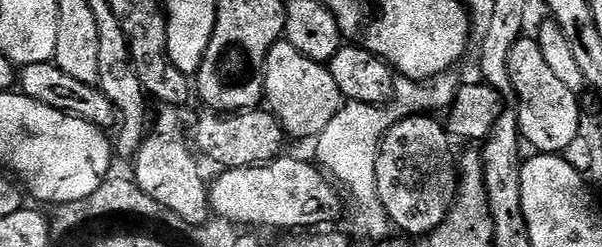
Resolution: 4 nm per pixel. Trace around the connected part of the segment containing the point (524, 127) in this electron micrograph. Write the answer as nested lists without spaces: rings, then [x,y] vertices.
[[[522,36],[516,40],[509,52],[508,68],[509,79],[512,80],[513,92],[515,93],[515,101],[519,107],[519,134],[524,143],[532,151],[540,154],[566,155],[569,144],[573,144],[573,140],[577,140],[581,136],[582,130],[579,129],[583,126],[583,110],[579,107],[580,97],[575,95],[553,73],[553,68],[549,68],[545,55],[542,54],[538,41],[534,37]]]

